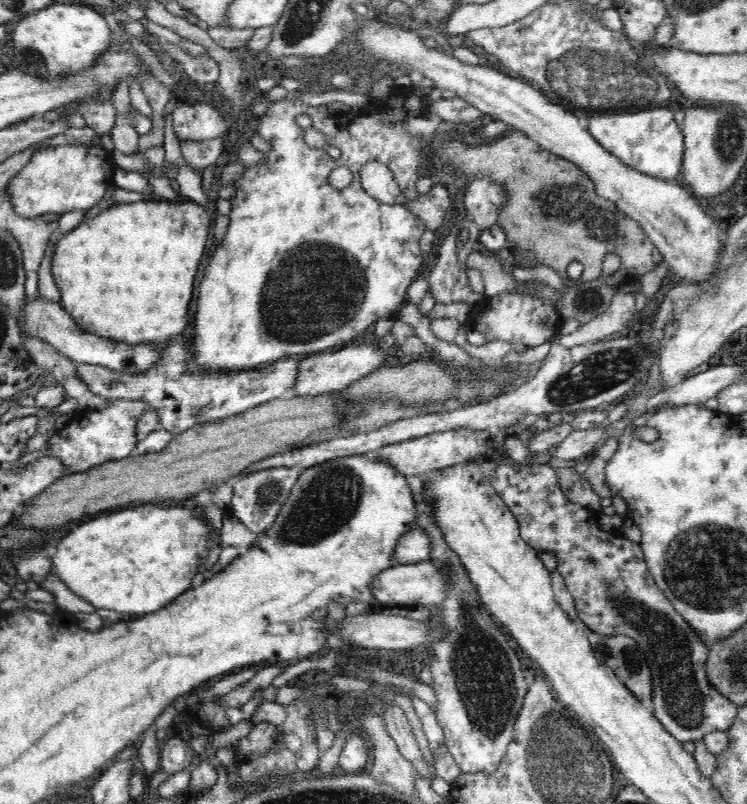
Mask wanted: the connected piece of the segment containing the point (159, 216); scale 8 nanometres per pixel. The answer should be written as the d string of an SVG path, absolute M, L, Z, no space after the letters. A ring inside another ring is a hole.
M159 200L159 202L142 202L137 201L130 204L121 203L113 205L108 210L103 210L94 218L85 217L76 226L76 230L62 234L57 240L56 250L52 256L51 270L58 286L58 290L62 296L61 306L68 312L68 314L76 320L76 324L88 334L96 334L96 336L104 336L115 342L124 342L126 344L154 344L160 341L167 341L172 337L182 335L182 332L188 326L186 319L186 312L188 312L188 304L192 300L192 288L194 288L194 278L196 278L196 270L200 266L206 236L208 236L208 228L210 228L212 218L208 218L208 210L204 210L204 206L194 206L192 202L166 202L166 200Z

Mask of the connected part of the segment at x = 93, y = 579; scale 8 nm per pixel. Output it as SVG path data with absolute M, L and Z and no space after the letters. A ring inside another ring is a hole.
M154 503L141 504L140 507L116 511L78 526L60 542L58 552L52 558L52 568L74 594L88 600L92 606L143 616L163 609L194 588L196 573L204 561L201 552L209 550L208 538L211 530L204 515L198 512L196 516L190 508L158 508Z

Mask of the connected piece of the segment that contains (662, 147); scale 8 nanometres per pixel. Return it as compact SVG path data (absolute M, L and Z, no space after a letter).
M656 108L638 114L598 116L588 118L584 124L600 146L617 156L626 166L642 174L671 181L680 172L684 156L684 135L668 108Z

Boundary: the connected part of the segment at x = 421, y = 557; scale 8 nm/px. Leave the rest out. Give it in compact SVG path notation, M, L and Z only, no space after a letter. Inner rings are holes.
M415 527L404 534L394 548L394 561L396 564L409 565L429 560L430 539L423 530Z

